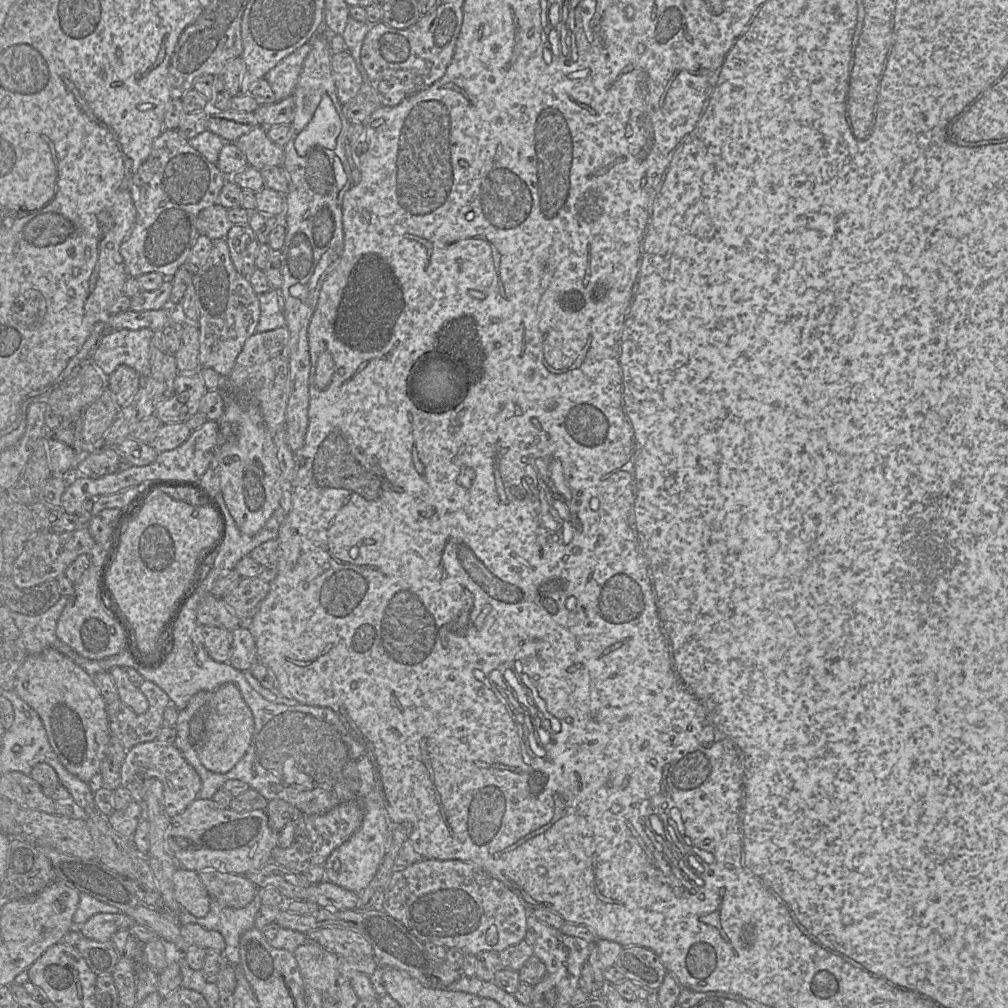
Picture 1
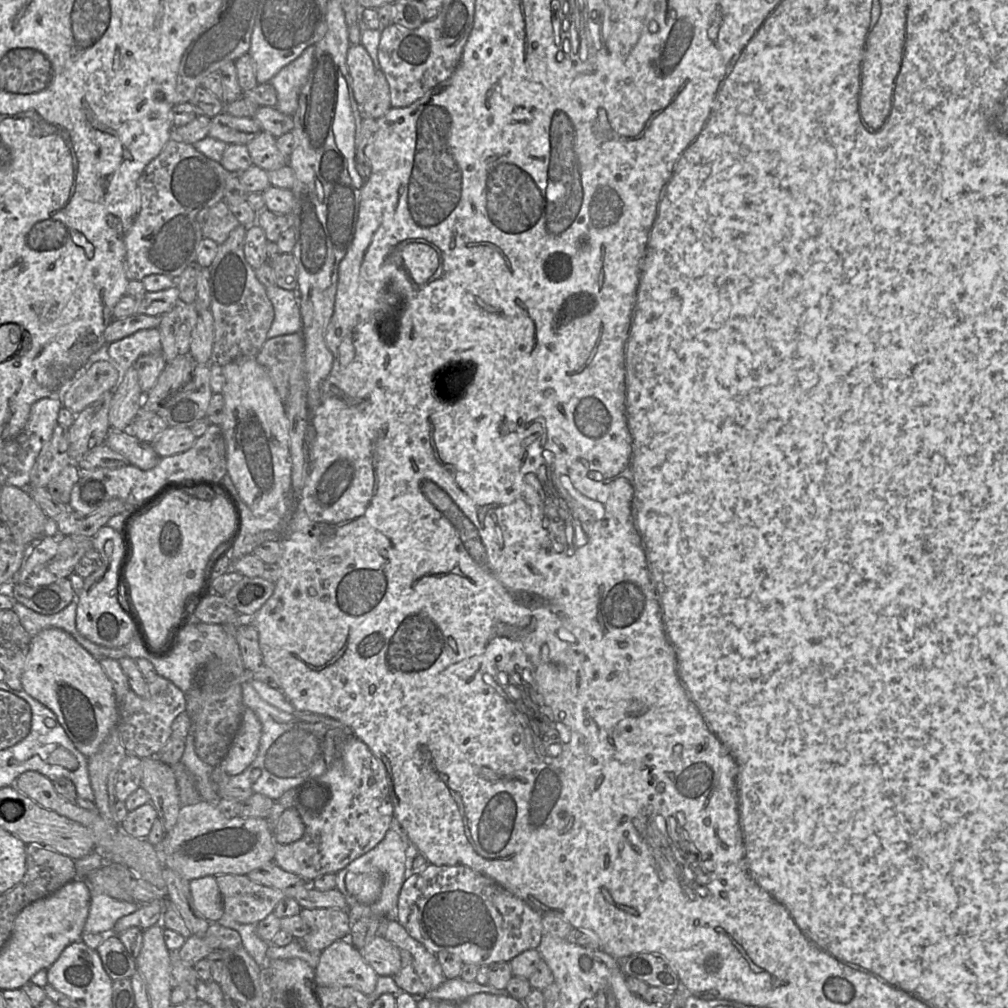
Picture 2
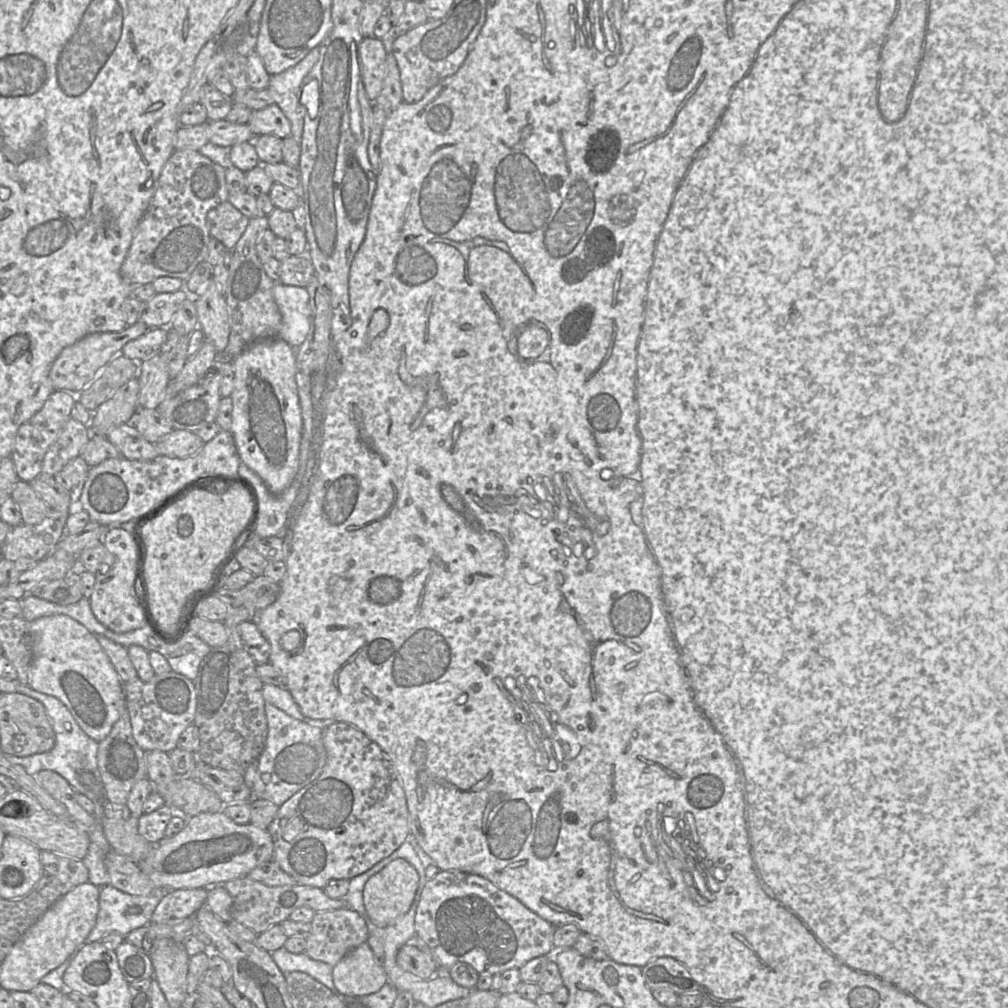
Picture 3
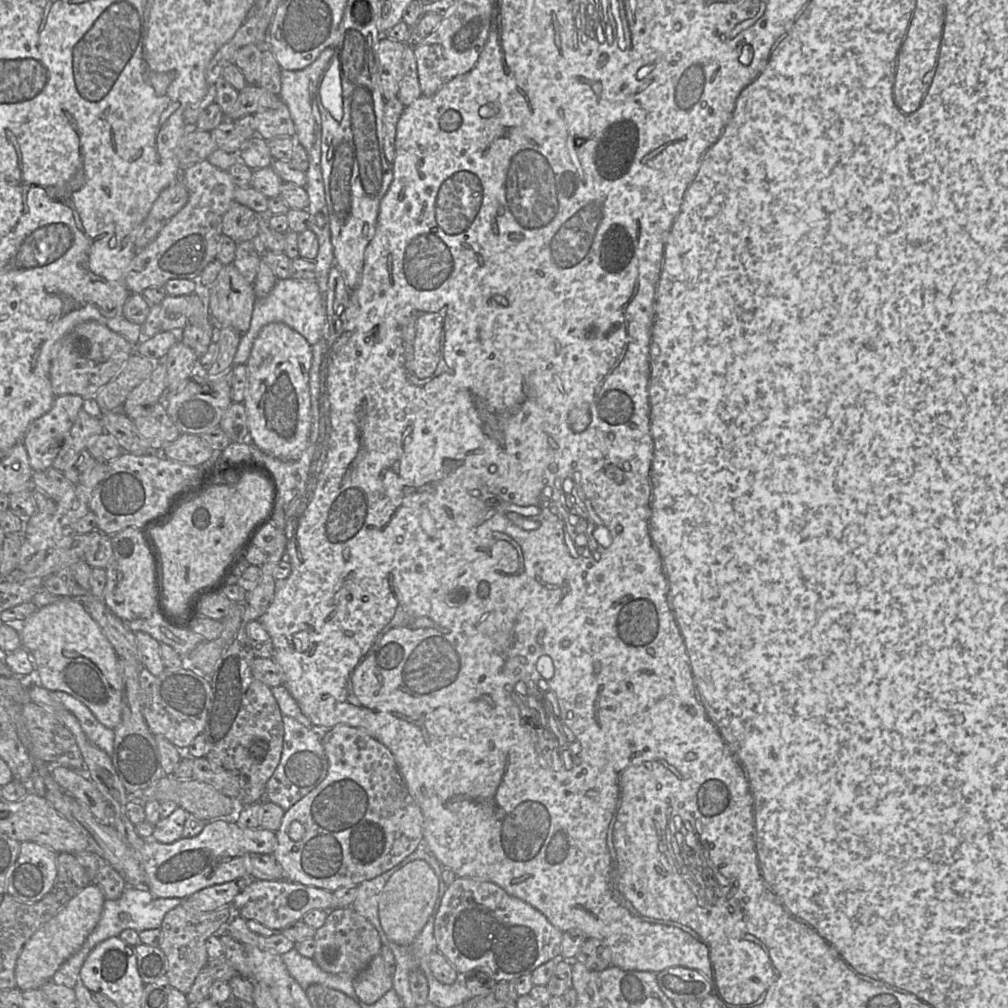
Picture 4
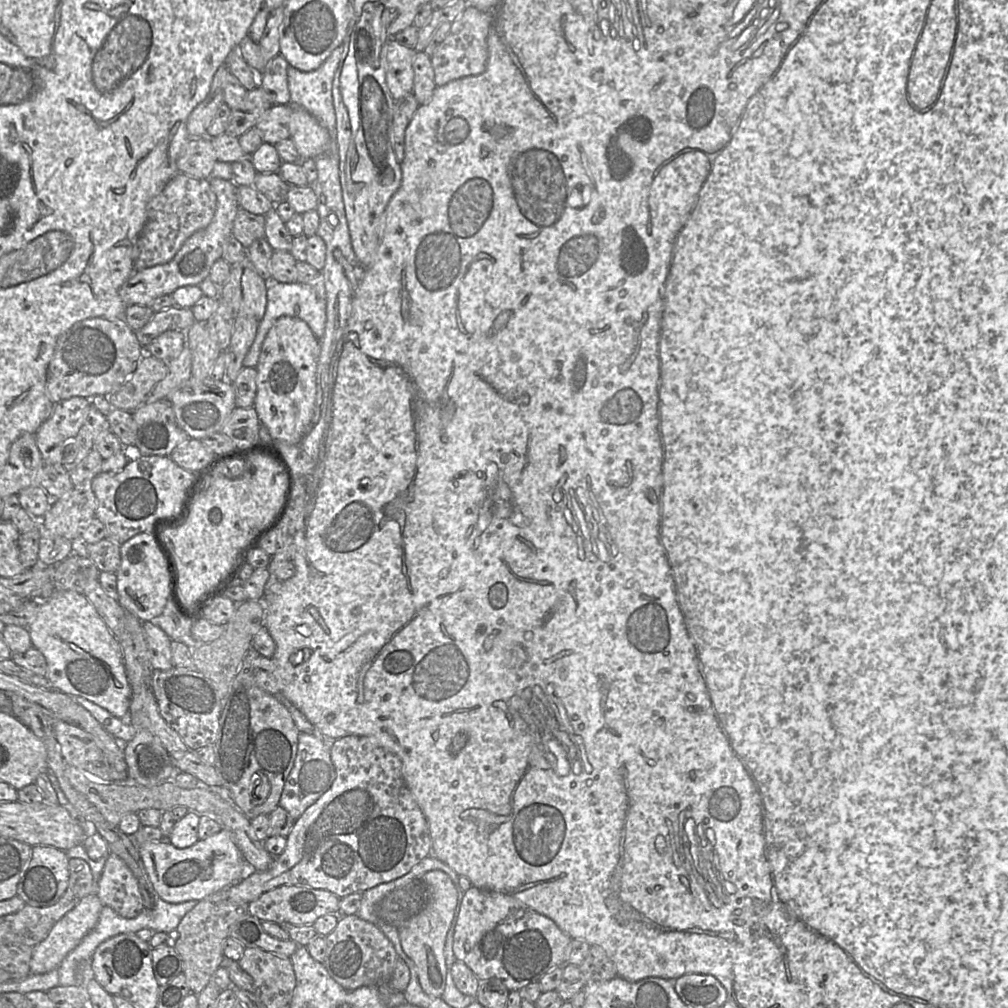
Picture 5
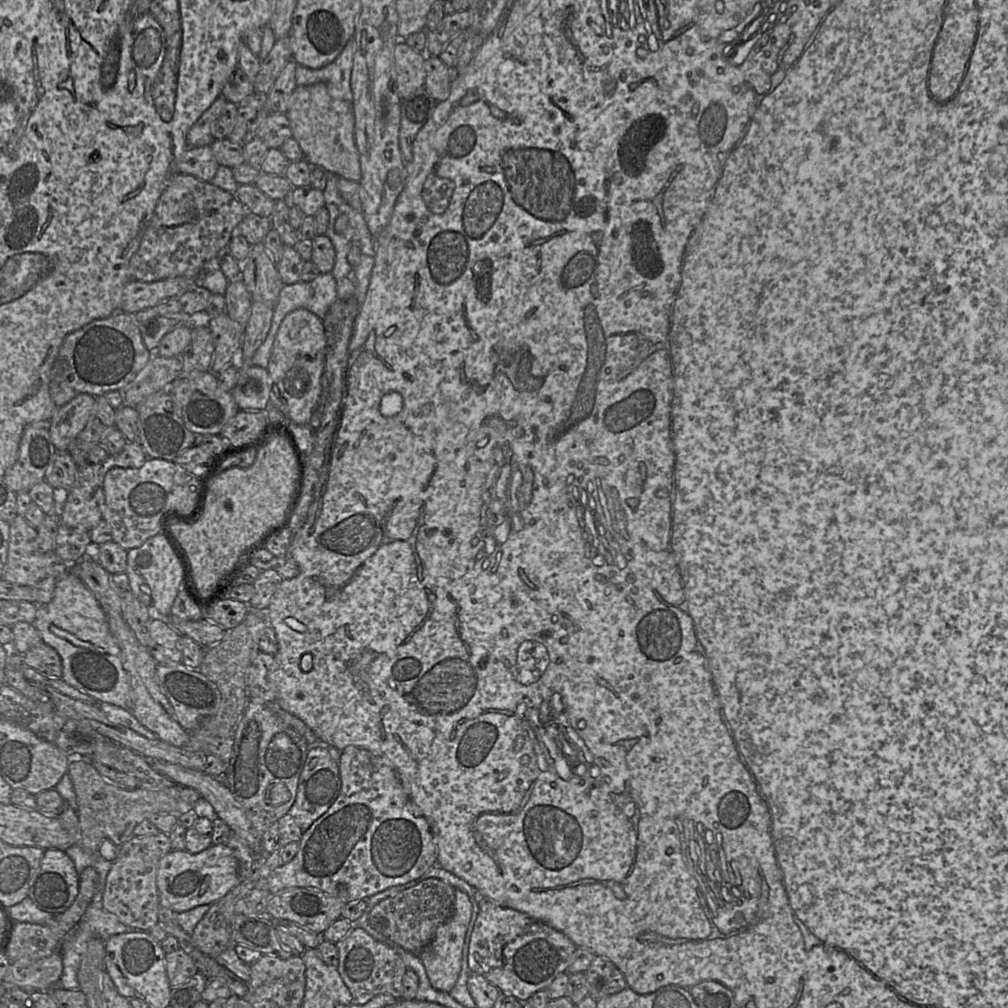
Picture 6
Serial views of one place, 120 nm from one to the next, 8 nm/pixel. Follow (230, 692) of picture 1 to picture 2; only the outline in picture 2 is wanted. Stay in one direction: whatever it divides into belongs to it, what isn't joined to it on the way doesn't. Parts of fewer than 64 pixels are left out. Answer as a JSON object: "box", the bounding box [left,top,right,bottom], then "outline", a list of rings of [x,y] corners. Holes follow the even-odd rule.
{"box":[218,708,262,775],"outline":[[[245,708],[228,753],[218,767],[229,775],[245,771],[257,756],[261,734],[262,725],[255,712]]]}

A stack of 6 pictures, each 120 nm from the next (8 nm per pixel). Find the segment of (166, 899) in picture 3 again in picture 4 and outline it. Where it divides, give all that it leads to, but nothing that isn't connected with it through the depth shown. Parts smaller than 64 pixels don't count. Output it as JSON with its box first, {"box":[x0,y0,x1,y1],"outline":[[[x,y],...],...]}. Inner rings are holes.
{"box":[183,877,255,911],"outline":[[[243,877],[223,884],[204,888],[184,899],[183,907],[199,911],[218,910],[233,902],[234,898],[247,887],[255,878]]]}

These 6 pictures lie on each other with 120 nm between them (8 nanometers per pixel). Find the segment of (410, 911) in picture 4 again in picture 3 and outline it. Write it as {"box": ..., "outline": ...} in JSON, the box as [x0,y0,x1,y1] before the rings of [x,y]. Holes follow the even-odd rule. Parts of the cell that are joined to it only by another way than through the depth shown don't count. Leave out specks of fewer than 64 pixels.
{"box":[363,859,419,927],"outline":[[[397,859],[374,874],[363,889],[365,909],[372,922],[378,927],[386,927],[407,913],[418,899],[419,876],[416,869],[406,860]]]}

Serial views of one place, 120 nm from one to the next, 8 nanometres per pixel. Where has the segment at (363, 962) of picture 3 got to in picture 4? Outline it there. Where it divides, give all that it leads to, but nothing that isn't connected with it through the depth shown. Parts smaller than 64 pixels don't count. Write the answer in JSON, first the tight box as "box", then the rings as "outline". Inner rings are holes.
{"box":[353,955,393,1004],"outline":[[[376,955],[365,969],[354,977],[353,987],[359,999],[367,1004],[375,1003],[387,991],[393,988],[392,974],[387,970],[381,955]]]}

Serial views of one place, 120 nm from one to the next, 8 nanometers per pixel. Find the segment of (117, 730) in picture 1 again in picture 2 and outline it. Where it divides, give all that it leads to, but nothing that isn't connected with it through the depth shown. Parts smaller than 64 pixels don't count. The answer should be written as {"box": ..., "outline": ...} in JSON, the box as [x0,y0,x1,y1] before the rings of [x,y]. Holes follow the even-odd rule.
{"box":[116,676,187,759],"outline":[[[158,676],[147,684],[149,697],[140,697],[133,690],[116,698],[117,730],[128,754],[141,759],[156,757],[167,741],[172,738],[171,726],[175,718],[186,711],[187,695],[170,680]]]}

